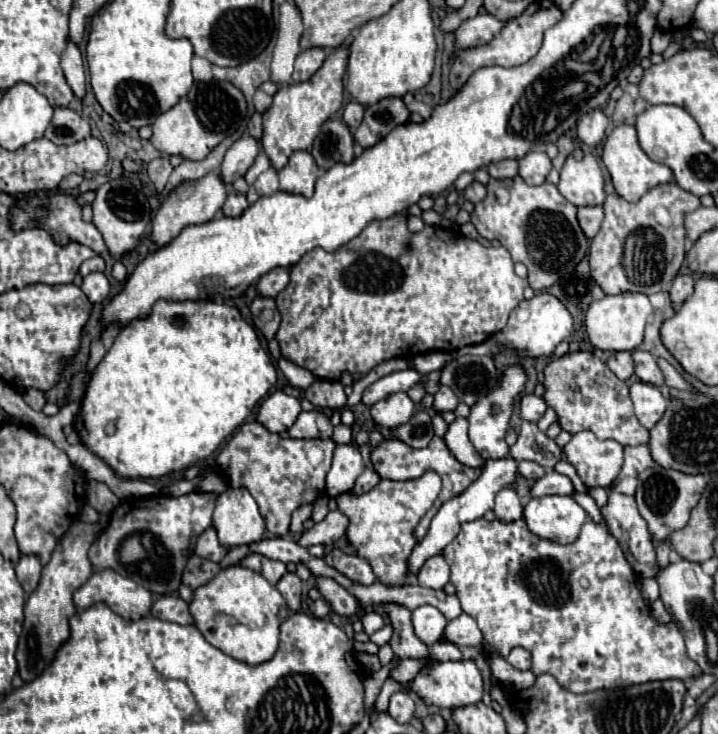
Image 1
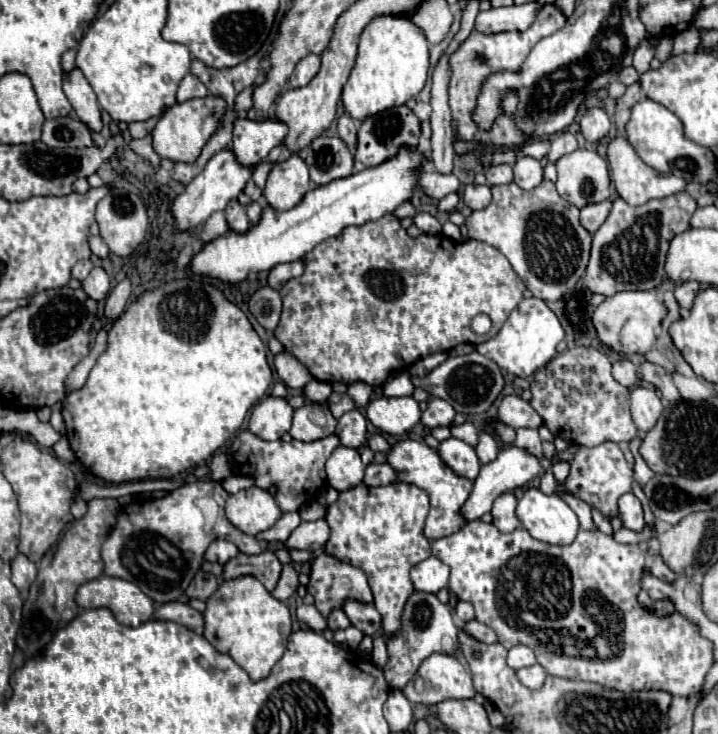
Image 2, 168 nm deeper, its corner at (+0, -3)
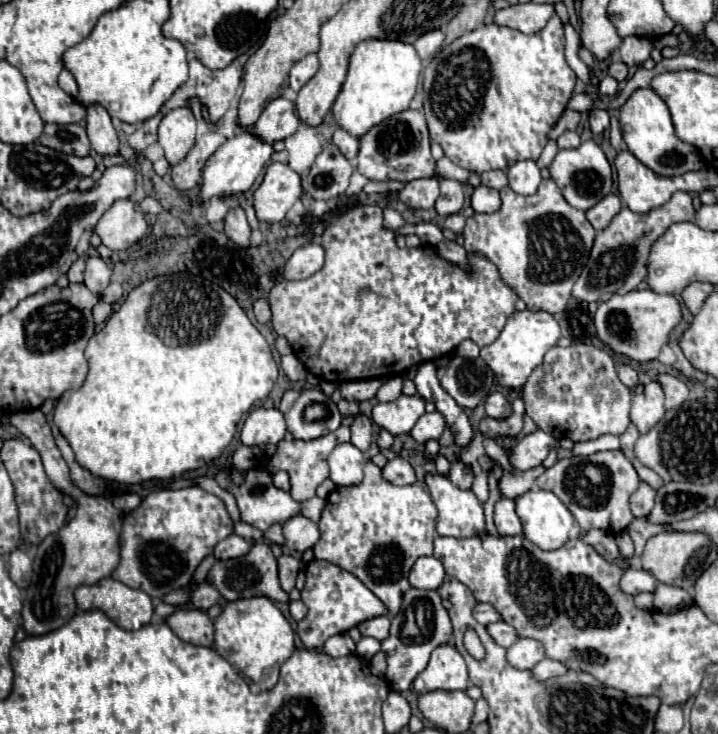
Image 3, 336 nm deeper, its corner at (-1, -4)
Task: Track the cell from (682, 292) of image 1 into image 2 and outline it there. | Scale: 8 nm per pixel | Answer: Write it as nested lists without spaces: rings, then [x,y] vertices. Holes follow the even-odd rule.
[[[683,282],[675,288],[675,298],[681,308],[691,308],[697,292],[699,292],[699,282]]]

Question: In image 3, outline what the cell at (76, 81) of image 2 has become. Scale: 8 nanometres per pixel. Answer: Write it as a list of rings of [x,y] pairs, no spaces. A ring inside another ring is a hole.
[[[100,105],[88,107],[86,129],[88,129],[88,139],[92,143],[92,149],[98,155],[118,155],[120,139],[116,135],[116,129],[112,127],[110,115],[104,107],[100,107]]]

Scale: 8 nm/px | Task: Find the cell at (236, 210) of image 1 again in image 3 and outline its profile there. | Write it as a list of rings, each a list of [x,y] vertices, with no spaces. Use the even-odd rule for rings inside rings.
[[[234,207],[228,211],[224,217],[224,233],[238,245],[238,247],[248,247],[250,245],[250,225],[246,221],[246,215],[240,207]]]

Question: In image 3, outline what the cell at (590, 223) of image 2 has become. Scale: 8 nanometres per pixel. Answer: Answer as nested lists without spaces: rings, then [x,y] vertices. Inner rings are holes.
[[[606,195],[602,201],[598,201],[592,209],[586,211],[588,221],[596,231],[602,231],[608,227],[608,223],[614,219],[614,215],[622,209],[622,201],[618,195]]]

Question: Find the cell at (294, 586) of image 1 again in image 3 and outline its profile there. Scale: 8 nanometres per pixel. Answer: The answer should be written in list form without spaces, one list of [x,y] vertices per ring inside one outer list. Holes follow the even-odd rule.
[[[280,555],[278,557],[278,575],[280,575],[280,585],[284,591],[292,591],[294,589],[294,581],[296,581],[296,573],[298,573],[300,561],[292,555]]]

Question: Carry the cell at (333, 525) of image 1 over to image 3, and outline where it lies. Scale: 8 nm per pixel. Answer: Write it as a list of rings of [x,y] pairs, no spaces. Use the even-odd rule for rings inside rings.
[[[296,515],[296,517],[288,519],[282,525],[282,533],[284,533],[284,545],[288,549],[300,551],[300,553],[314,547],[318,543],[318,539],[320,539],[318,525],[312,523],[310,519],[302,517],[302,515]]]

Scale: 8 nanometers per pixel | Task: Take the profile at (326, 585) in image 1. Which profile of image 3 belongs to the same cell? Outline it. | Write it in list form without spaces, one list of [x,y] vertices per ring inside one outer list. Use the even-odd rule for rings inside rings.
[[[382,615],[382,617],[376,617],[376,619],[368,619],[368,621],[360,623],[358,629],[366,637],[374,637],[378,641],[384,641],[388,637],[388,631],[390,631],[390,617]]]

